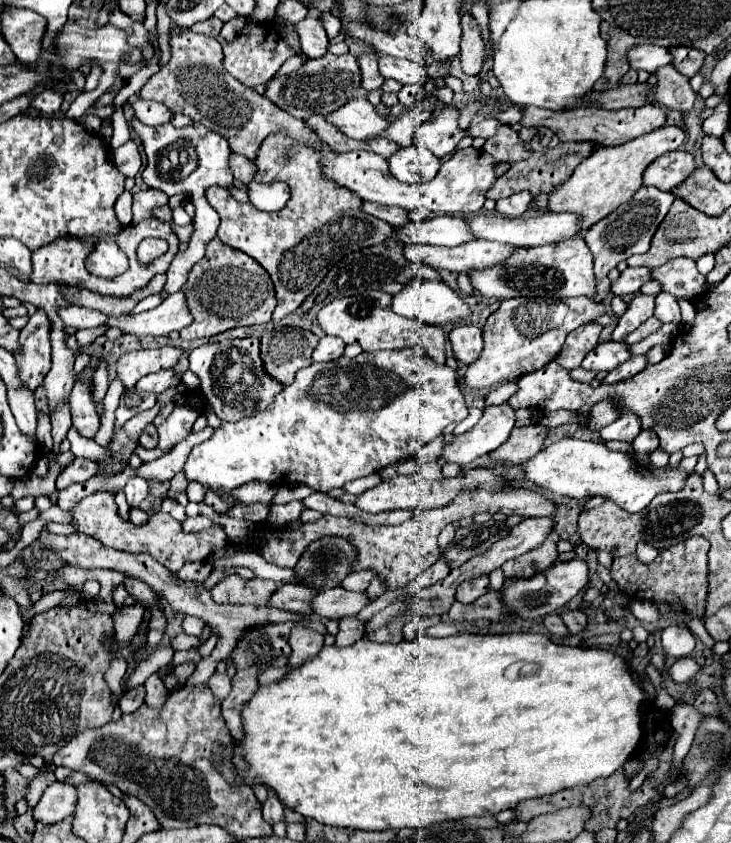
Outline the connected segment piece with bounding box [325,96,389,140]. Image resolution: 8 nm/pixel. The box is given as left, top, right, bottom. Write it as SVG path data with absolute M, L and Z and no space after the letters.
M365 96L349 100L345 106L341 106L341 110L327 114L325 120L337 126L343 134L347 134L353 140L365 140L369 136L377 136L389 124L375 112L375 106Z

